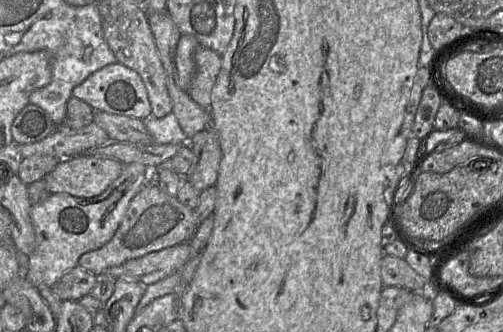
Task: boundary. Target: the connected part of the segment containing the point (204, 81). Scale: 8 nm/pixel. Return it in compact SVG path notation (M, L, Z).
M199 46L194 55L195 71L188 88L189 96L201 107L209 108L222 58L212 49Z

